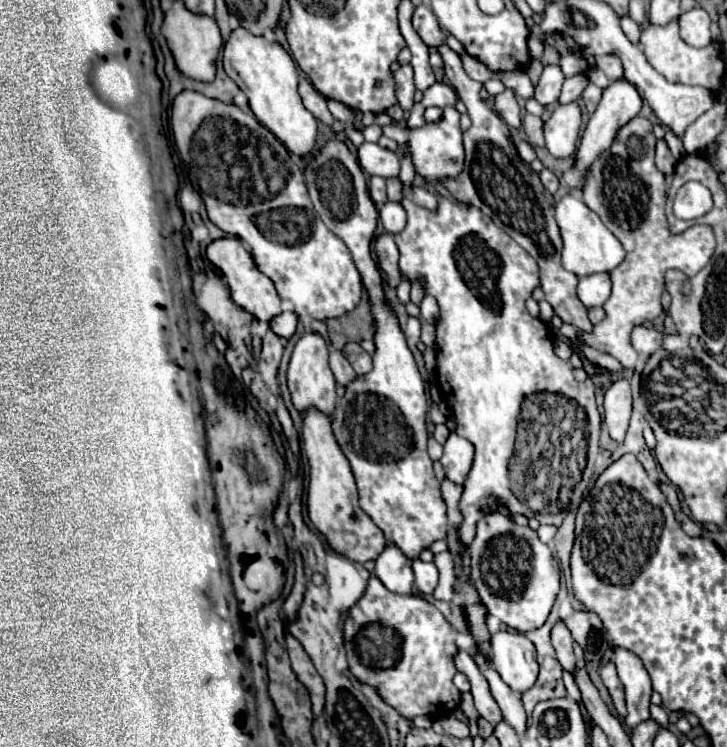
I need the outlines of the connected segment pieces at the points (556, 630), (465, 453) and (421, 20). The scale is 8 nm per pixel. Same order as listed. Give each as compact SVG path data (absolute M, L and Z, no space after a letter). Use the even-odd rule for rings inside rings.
M557 621L551 629L551 643L553 649L557 653L557 659L561 663L563 669L571 671L571 667L575 667L575 653L573 653L573 637L571 631L565 627L563 621Z
M451 433L443 445L443 457L439 461L445 469L447 479L461 485L473 463L473 445L457 433Z
M417 5L413 11L413 27L417 31L417 35L423 39L423 43L427 47L439 47L445 43L447 35L441 29L441 25L437 23L433 11L427 5Z

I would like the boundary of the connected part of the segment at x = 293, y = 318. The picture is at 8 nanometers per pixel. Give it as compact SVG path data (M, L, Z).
M283 311L281 315L273 317L269 325L271 325L271 329L273 329L277 335L283 335L285 339L289 339L289 337L293 337L295 331L297 331L297 321L299 321L299 317L297 317L293 311Z

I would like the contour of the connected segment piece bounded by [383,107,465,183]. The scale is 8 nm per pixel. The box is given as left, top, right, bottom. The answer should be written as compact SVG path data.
M445 107L443 117L437 123L425 123L423 127L417 129L409 129L393 123L383 127L383 135L407 147L411 161L415 165L415 173L421 175L427 183L443 183L445 179L459 177L459 173L463 171L463 163L465 163L463 137L461 137L463 133L459 127L459 111L455 107Z

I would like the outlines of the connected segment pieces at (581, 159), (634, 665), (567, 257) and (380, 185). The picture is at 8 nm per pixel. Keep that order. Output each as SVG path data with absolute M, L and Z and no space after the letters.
M619 79L619 81L611 83L607 89L603 89L603 99L601 99L597 111L591 115L591 119L587 123L587 129L583 133L581 145L577 149L577 163L573 165L573 169L563 173L563 179L569 187L577 187L577 189L583 187L583 171L587 171L587 167L591 167L591 163L595 161L595 155L599 155L601 151L605 151L613 143L615 131L619 131L619 127L623 127L635 115L639 115L641 105L643 105L643 101L641 101L641 95L639 95L637 87L633 83L629 83L627 79Z
M615 651L613 663L617 667L617 675L625 685L625 701L627 701L627 717L625 725L635 729L641 721L651 719L649 705L651 705L651 679L643 669L643 663L631 651Z
M565 195L555 203L555 219L563 237L563 267L577 277L591 273L613 271L625 257L625 249L619 239L601 223L599 215L593 213L577 195Z
M371 177L369 179L369 193L377 207L381 207L387 201L387 189L385 189L385 179L383 177Z

